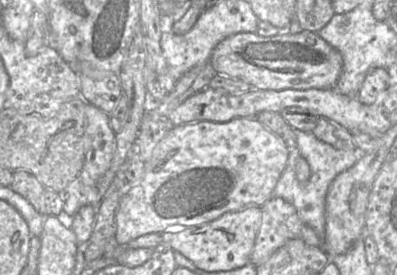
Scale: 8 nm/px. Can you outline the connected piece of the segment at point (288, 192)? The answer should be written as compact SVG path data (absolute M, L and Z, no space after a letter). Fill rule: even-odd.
M295 129L295 134L297 137L297 146L296 148L290 148L290 154L287 161L287 166L279 178L276 187L273 191L274 198L283 198L286 201L290 202L297 210L301 220L311 227L316 235L320 238L322 242L322 247L324 248L324 235L325 235L325 227L326 227L326 215L325 215L325 206L326 206L326 196L329 189L330 184L335 179L337 175L351 168L362 156L362 152L358 149L355 150L338 150L333 146L320 141L313 133L301 131ZM298 157L302 157L306 159L310 166L310 178L307 182L300 182L297 178L296 173L296 163Z

